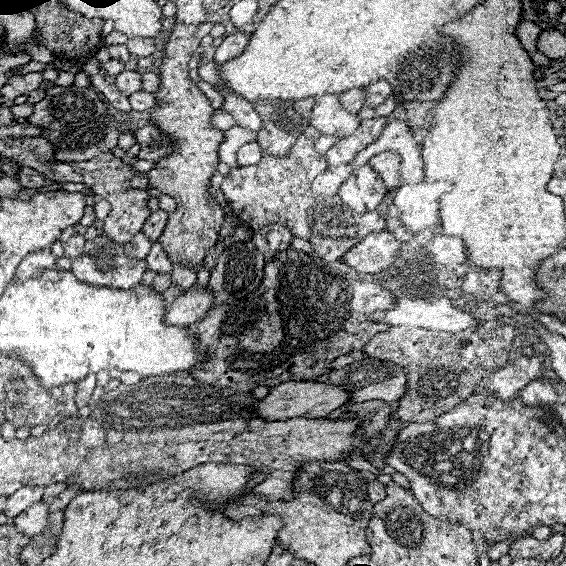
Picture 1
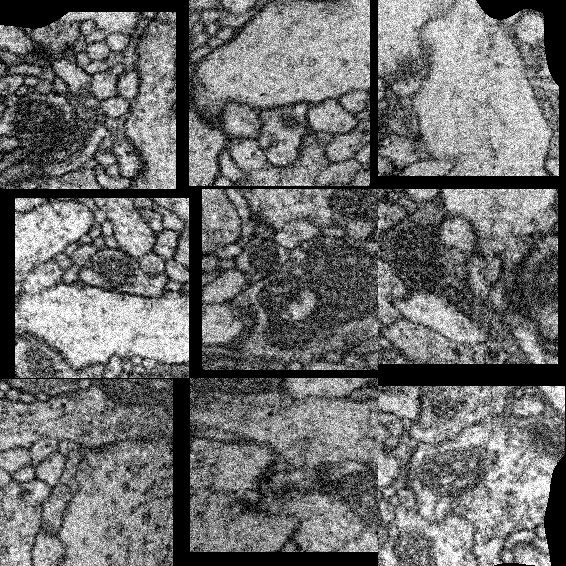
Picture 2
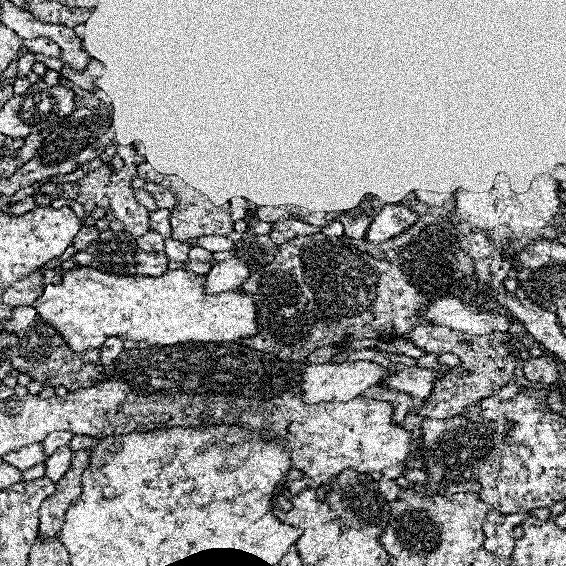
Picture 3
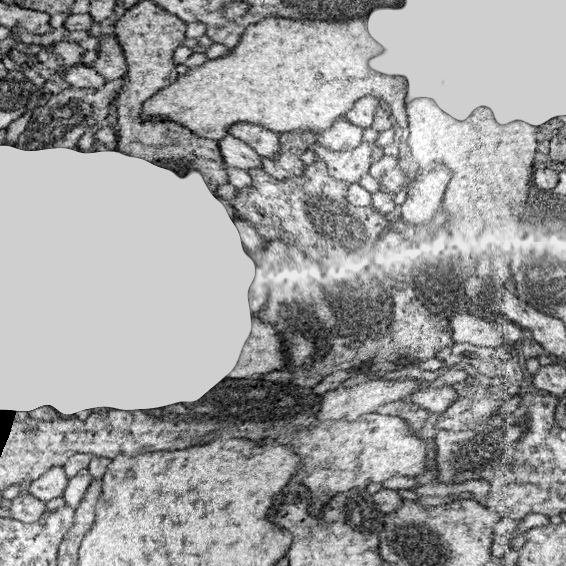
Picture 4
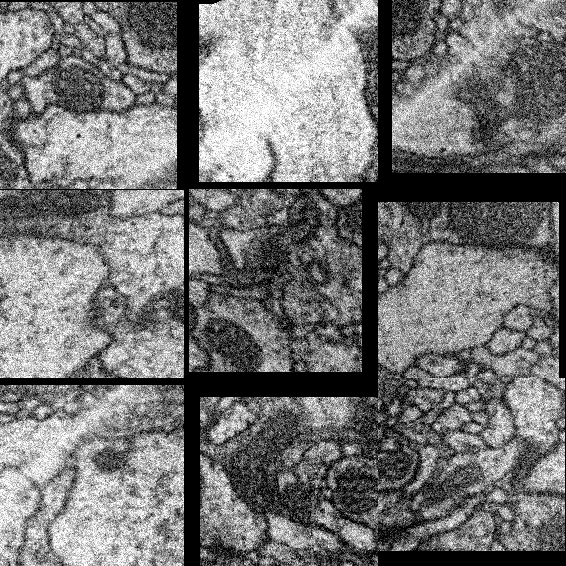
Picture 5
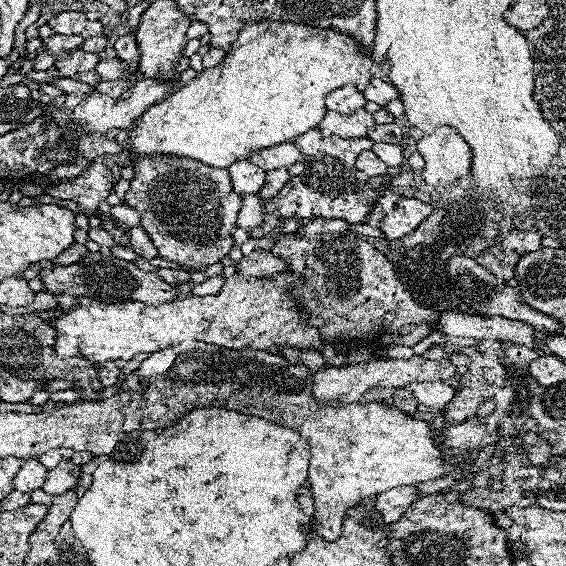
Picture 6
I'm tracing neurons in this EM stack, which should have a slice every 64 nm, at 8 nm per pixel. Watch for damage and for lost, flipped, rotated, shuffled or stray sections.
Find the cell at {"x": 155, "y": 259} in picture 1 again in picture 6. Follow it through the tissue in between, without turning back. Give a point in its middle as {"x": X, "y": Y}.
{"x": 168, "y": 275}

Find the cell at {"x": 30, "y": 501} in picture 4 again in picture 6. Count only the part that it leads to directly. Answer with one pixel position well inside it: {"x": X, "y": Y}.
{"x": 14, "y": 500}

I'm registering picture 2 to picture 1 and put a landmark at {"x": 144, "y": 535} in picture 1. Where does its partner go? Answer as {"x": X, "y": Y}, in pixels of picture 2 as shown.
{"x": 148, "y": 509}

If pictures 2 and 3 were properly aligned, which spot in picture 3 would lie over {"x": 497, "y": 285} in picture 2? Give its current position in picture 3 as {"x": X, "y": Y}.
{"x": 505, "y": 285}

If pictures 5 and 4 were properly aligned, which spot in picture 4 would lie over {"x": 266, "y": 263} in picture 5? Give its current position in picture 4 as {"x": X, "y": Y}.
{"x": 479, "y": 463}

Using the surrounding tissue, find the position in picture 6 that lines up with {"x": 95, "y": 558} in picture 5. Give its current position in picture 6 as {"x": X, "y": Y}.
{"x": 111, "y": 547}

